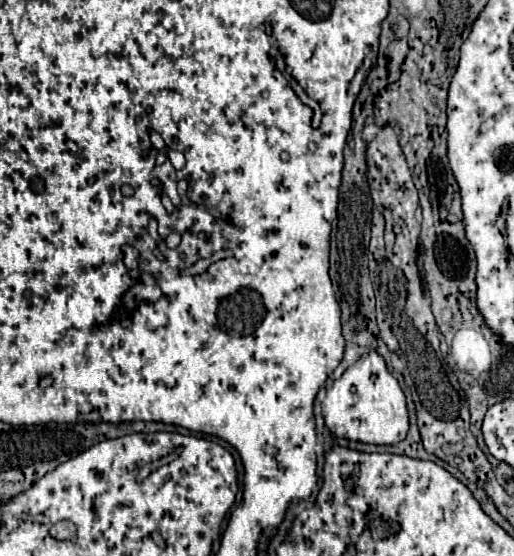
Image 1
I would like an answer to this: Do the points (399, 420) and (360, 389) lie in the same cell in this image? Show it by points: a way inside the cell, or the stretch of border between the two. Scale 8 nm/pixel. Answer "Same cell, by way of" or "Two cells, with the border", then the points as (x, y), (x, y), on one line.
Same cell, by way of (391, 426)

